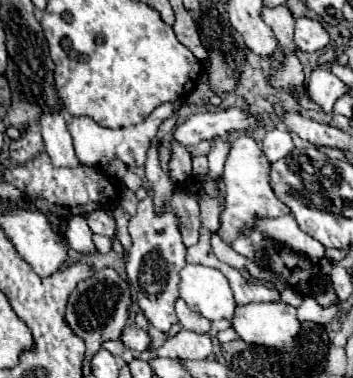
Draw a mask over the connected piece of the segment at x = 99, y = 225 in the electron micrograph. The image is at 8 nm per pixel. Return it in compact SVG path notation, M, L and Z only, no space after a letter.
M96 210L96 212L88 214L86 220L88 220L88 226L92 230L102 230L106 236L114 236L116 234L116 222L106 210Z

